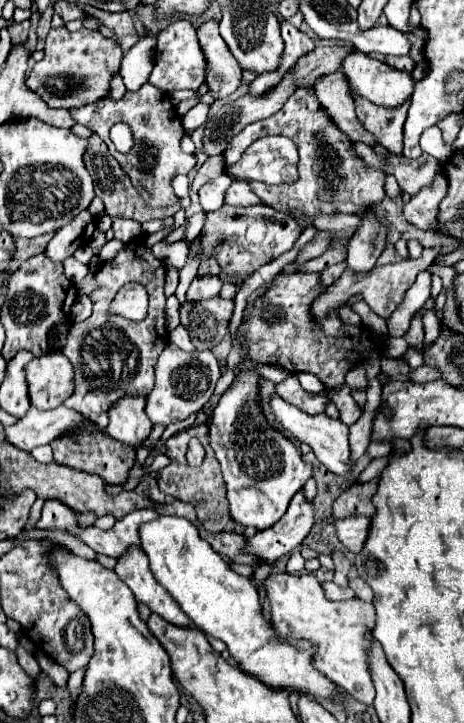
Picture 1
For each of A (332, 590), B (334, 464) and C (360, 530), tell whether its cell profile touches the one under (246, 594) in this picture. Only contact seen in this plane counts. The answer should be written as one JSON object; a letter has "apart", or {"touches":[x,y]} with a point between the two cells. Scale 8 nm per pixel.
{"A":"apart","B":"apart","C":"apart"}

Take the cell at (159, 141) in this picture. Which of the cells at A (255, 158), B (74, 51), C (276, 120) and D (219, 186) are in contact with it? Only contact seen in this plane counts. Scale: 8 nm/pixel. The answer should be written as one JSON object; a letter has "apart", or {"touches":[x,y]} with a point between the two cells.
{"A":"apart","B":{"touches":[89,102]},"C":"apart","D":"apart"}

